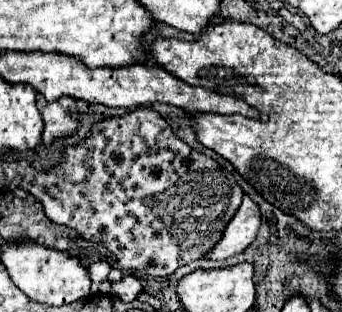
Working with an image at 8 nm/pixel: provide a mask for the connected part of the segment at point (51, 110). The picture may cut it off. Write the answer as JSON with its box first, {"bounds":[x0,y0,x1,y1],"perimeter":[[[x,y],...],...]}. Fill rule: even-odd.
{"bounds":[38,95,78,143],"perimeter":[[[38,95],[38,111],[44,119],[42,139],[50,143],[54,137],[72,135],[78,129],[78,111],[72,97],[60,97],[54,103]]]}

